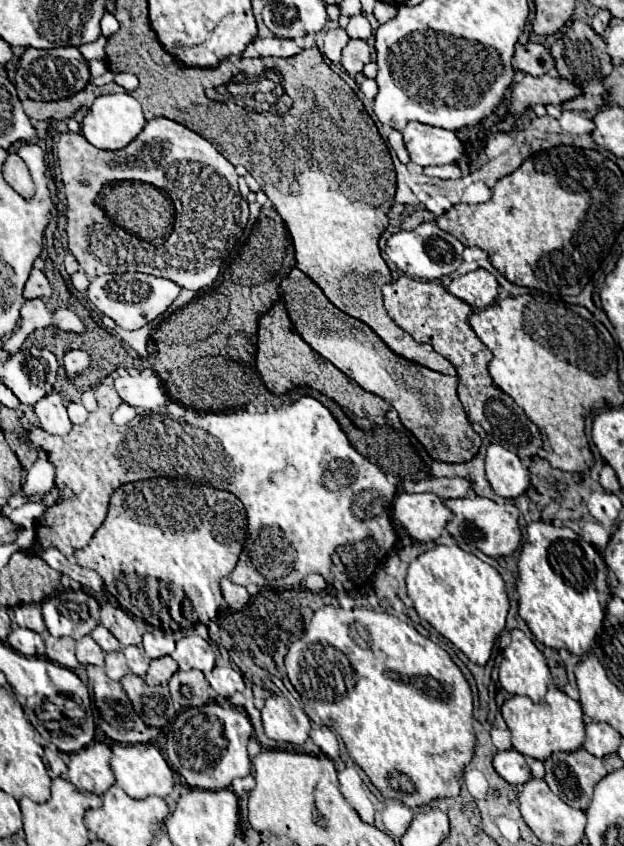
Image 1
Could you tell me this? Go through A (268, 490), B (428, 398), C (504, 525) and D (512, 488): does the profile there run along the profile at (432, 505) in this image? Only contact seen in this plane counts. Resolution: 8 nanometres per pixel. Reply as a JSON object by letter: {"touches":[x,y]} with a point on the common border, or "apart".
{"A":{"touches":[390,512]},"B":"apart","C":{"touches":[451,514]},"D":"apart"}

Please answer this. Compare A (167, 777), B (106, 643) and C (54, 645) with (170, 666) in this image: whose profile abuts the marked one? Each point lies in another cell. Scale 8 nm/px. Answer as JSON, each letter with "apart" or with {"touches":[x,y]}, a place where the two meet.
{"A":"apart","B":"apart","C":"apart"}

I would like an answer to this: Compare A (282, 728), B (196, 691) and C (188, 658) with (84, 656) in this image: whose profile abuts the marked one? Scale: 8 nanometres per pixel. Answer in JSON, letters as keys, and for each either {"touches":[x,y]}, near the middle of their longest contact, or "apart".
{"A":"apart","B":"apart","C":"apart"}

